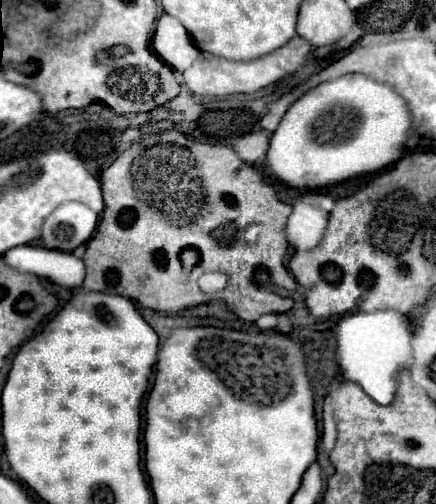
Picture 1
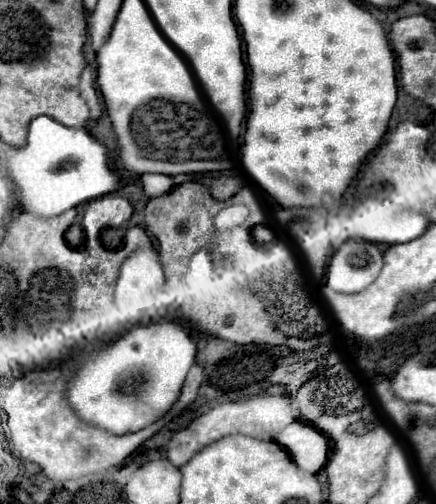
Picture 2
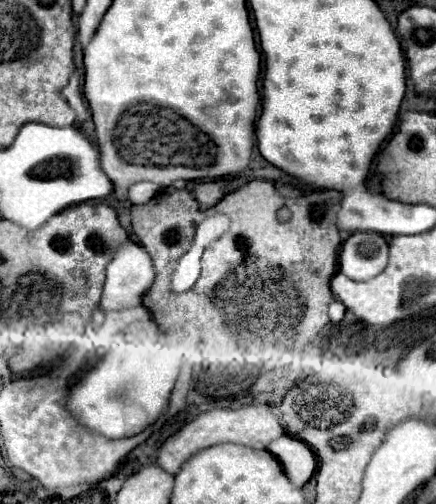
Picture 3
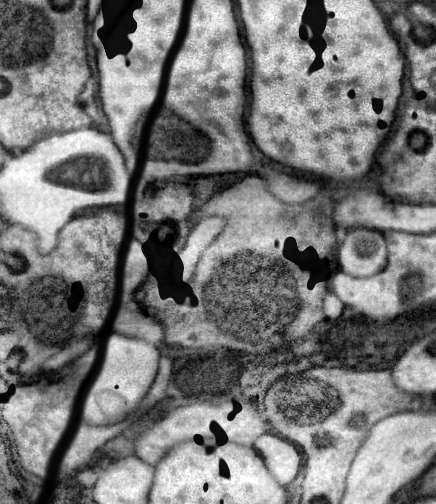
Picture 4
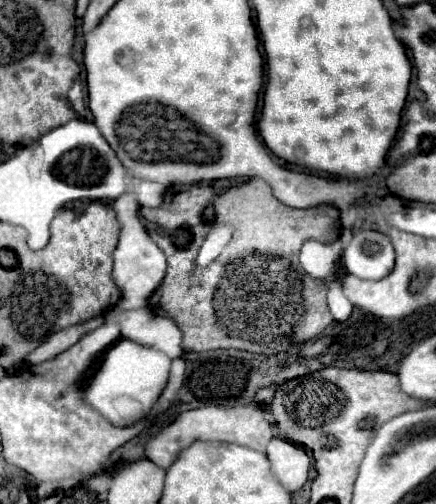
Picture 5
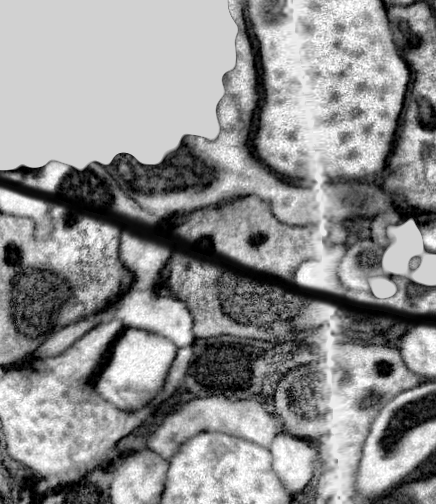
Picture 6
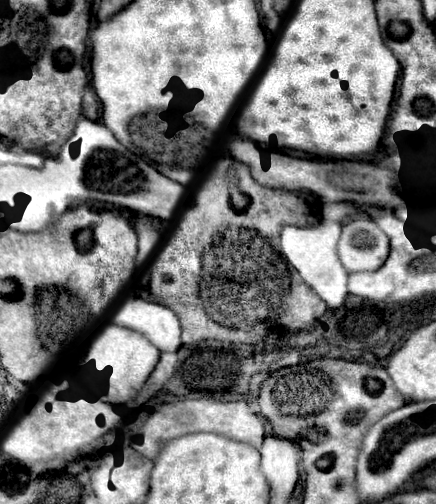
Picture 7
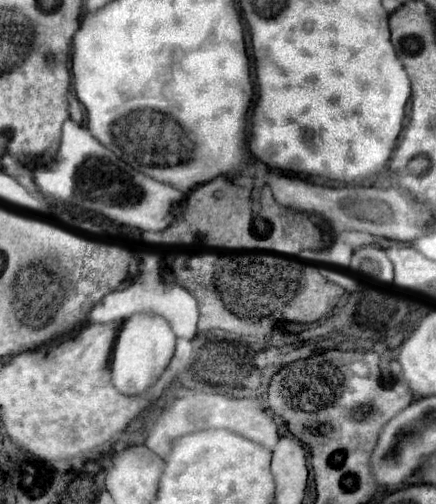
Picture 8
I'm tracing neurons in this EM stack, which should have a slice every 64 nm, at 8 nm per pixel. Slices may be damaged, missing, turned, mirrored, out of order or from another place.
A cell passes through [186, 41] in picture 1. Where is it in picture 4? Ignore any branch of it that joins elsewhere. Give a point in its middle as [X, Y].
[280, 457]

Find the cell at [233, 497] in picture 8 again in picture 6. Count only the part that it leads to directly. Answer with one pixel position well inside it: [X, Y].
[222, 502]

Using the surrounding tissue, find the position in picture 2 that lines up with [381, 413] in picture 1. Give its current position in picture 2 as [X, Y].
[42, 109]

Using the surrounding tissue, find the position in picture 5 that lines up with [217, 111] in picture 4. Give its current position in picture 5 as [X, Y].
[231, 116]

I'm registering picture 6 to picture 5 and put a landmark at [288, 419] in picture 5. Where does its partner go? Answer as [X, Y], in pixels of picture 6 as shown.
[292, 413]

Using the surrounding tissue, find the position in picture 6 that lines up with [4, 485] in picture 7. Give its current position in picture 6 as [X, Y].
[26, 496]

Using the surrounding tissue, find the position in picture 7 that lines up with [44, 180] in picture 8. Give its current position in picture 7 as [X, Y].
[59, 167]

